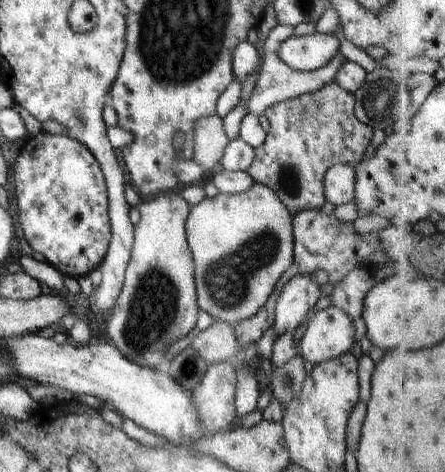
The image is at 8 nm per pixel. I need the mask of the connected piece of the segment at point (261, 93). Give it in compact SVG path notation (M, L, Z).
M277 24L269 31L265 38L262 56L263 64L255 83L256 87L251 92L249 101L245 103L247 114L251 113L251 115L257 116L263 115L263 113L265 113L265 109L267 109L267 107L271 107L271 105L275 105L275 103L317 91L320 87L325 87L327 84L331 84L336 78L337 72L341 69L341 65L343 65L343 63L347 63L347 57L339 51L333 61L317 69L317 71L301 73L287 67L287 64L279 61L279 55L275 54L275 47L281 45L288 36L293 36L293 29L294 27Z

